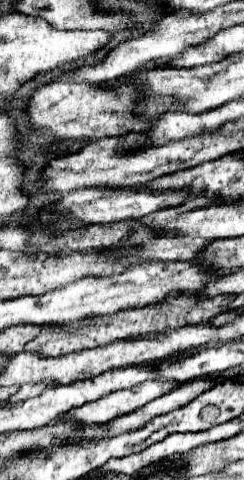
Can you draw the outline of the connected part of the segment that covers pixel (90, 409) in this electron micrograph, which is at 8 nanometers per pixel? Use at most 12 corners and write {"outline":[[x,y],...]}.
{"outline":[[145,381],[73,409],[83,423],[107,423],[163,397],[177,381]]}

